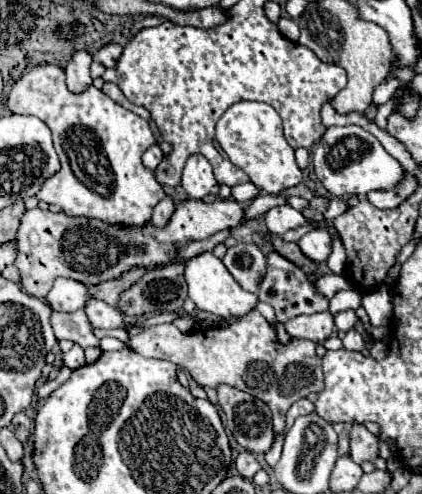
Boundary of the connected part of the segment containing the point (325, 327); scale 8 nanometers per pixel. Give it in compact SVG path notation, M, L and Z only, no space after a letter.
M323 311L313 315L299 315L287 321L285 329L291 337L323 343L335 331L335 323L333 323L333 315L329 311Z

